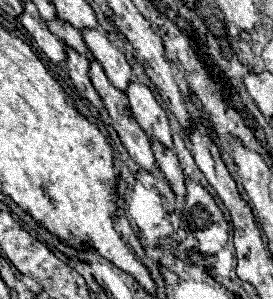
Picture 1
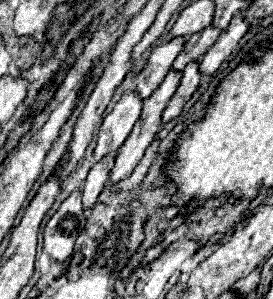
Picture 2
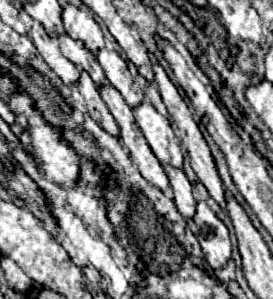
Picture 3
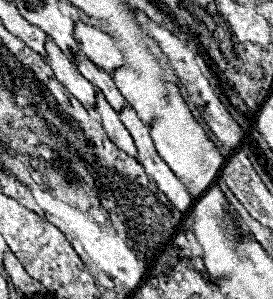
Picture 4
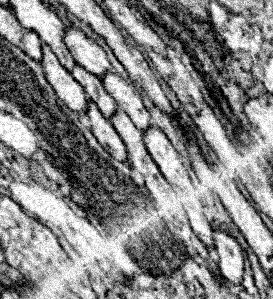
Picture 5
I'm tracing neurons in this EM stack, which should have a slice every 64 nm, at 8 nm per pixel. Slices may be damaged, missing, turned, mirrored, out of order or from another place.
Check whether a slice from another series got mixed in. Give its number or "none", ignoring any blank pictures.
none

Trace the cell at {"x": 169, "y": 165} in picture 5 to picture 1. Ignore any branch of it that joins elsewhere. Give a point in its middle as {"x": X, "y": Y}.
{"x": 144, "y": 108}

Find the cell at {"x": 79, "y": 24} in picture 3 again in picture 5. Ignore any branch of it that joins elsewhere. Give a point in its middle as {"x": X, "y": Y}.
{"x": 90, "y": 56}

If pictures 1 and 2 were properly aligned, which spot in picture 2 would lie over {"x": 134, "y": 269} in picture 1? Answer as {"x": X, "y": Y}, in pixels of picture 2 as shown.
{"x": 138, "y": 269}

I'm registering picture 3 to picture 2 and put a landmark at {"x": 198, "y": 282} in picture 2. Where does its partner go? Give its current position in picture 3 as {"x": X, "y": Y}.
{"x": 74, "y": 282}

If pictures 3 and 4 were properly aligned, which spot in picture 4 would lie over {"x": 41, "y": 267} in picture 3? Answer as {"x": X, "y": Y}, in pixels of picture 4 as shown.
{"x": 54, "y": 277}

